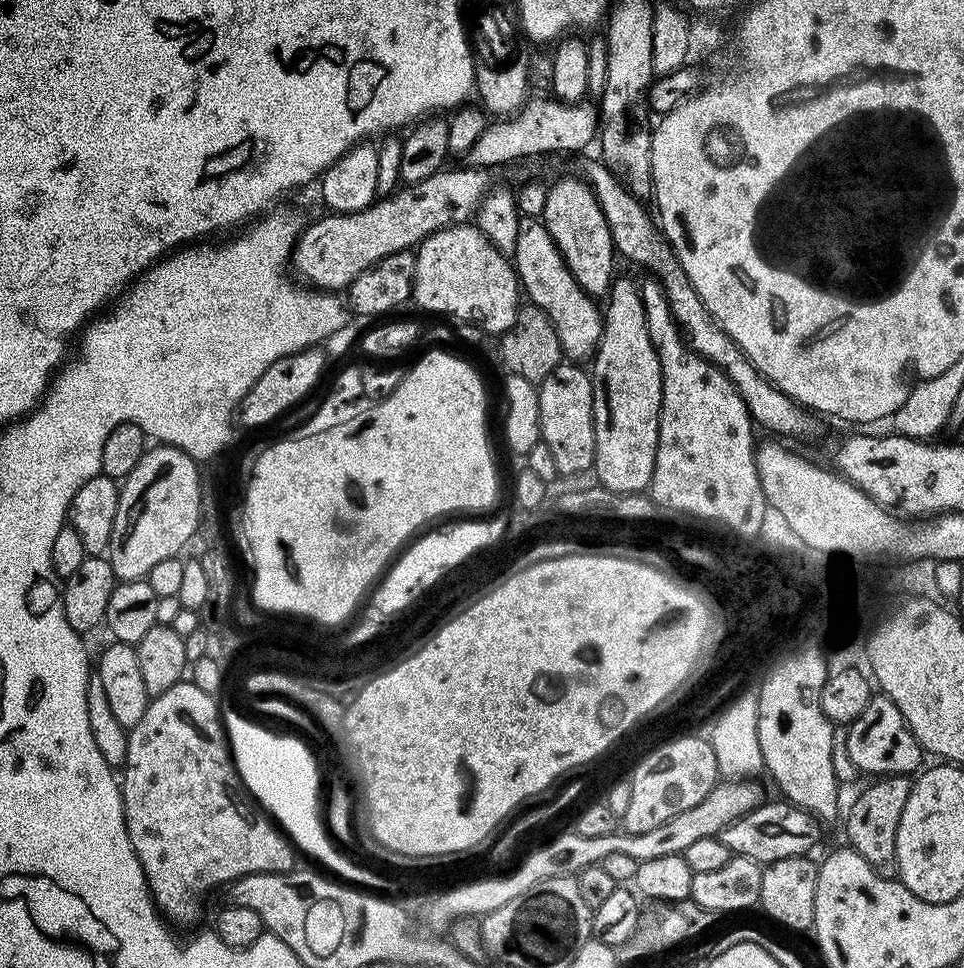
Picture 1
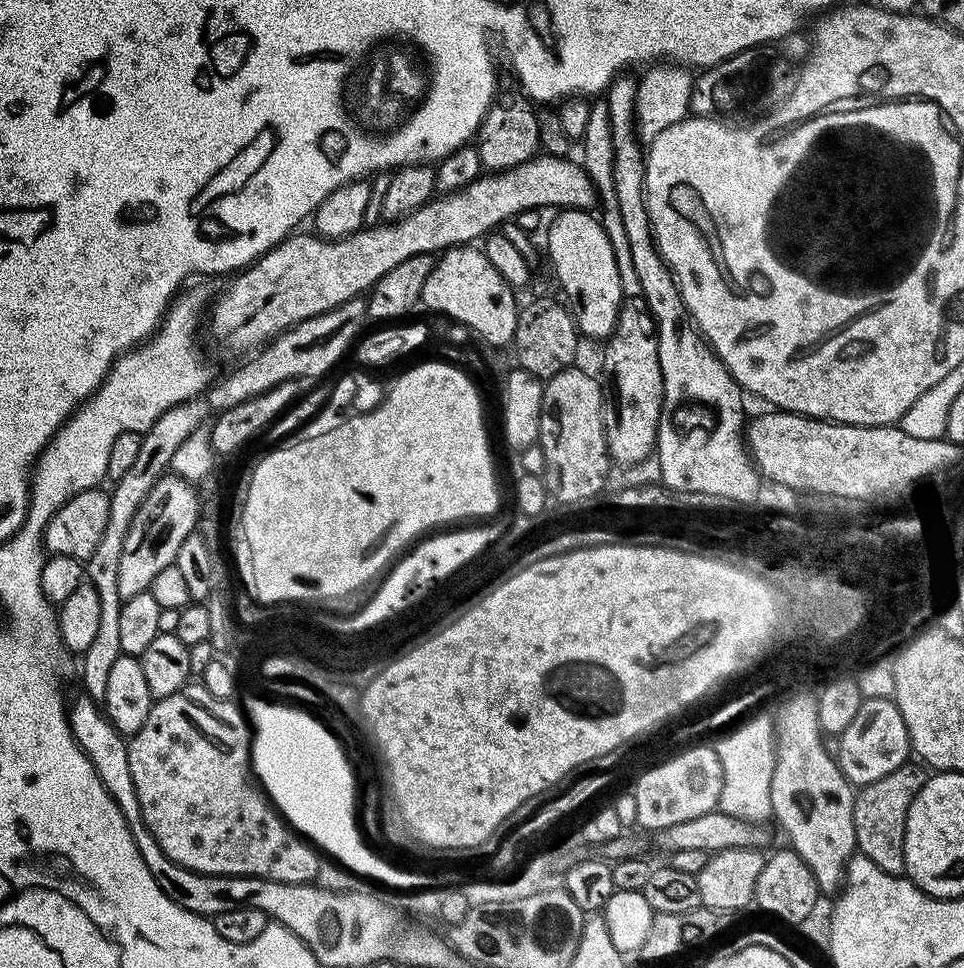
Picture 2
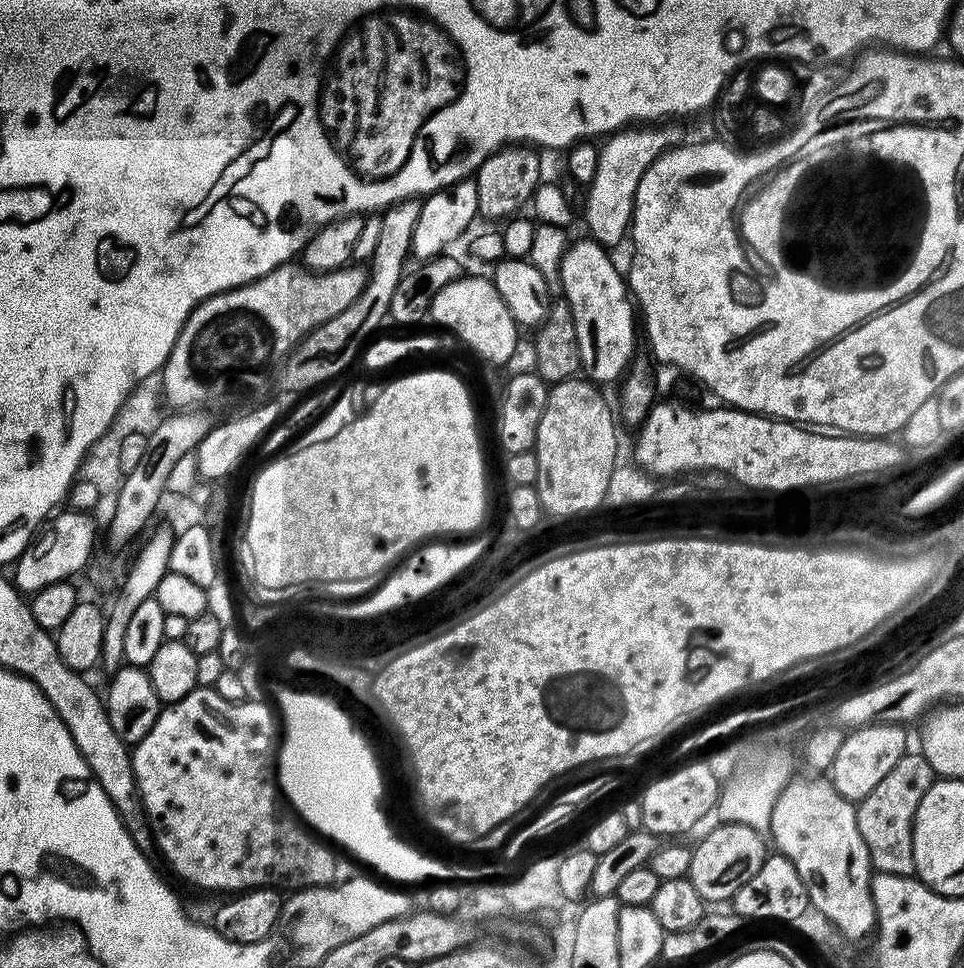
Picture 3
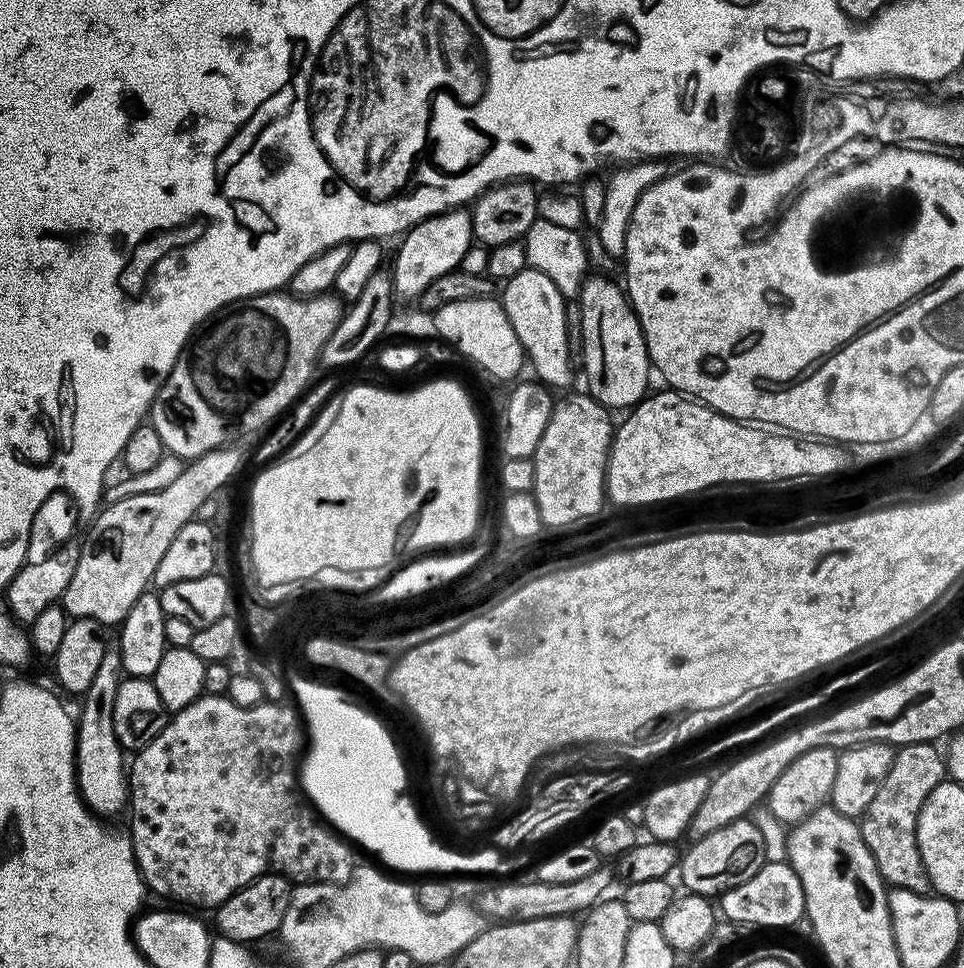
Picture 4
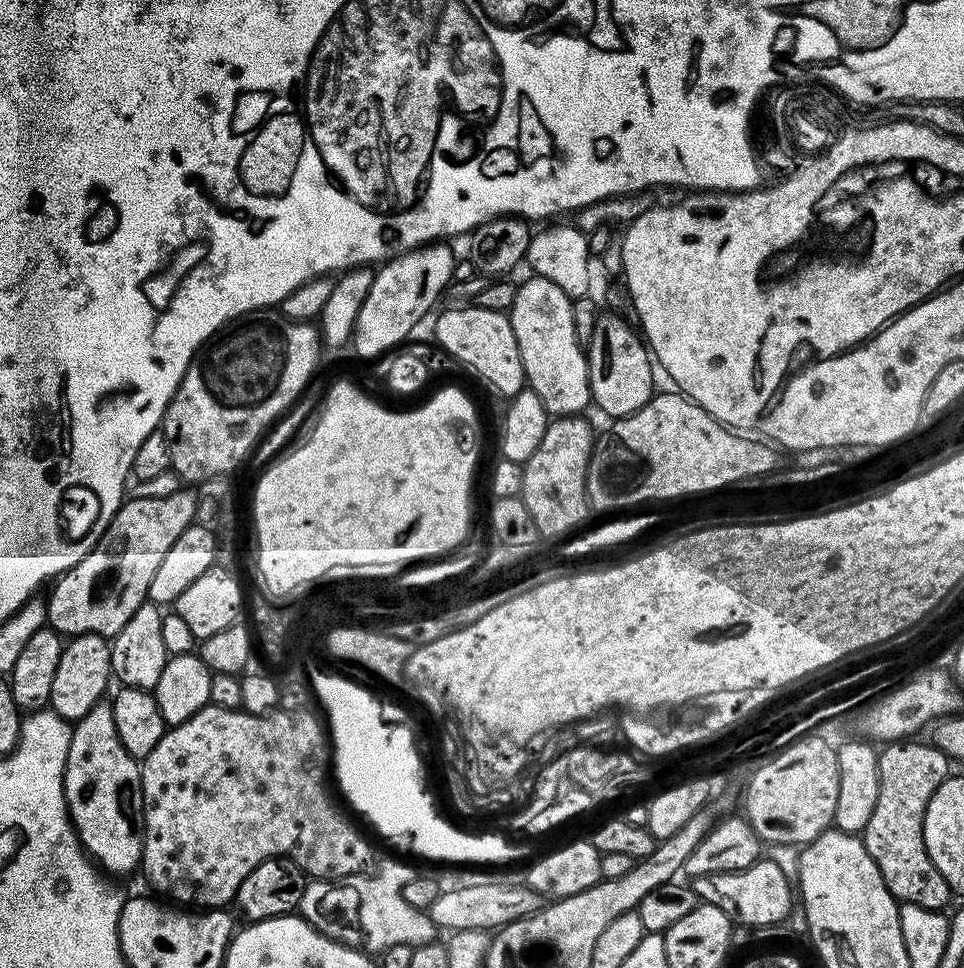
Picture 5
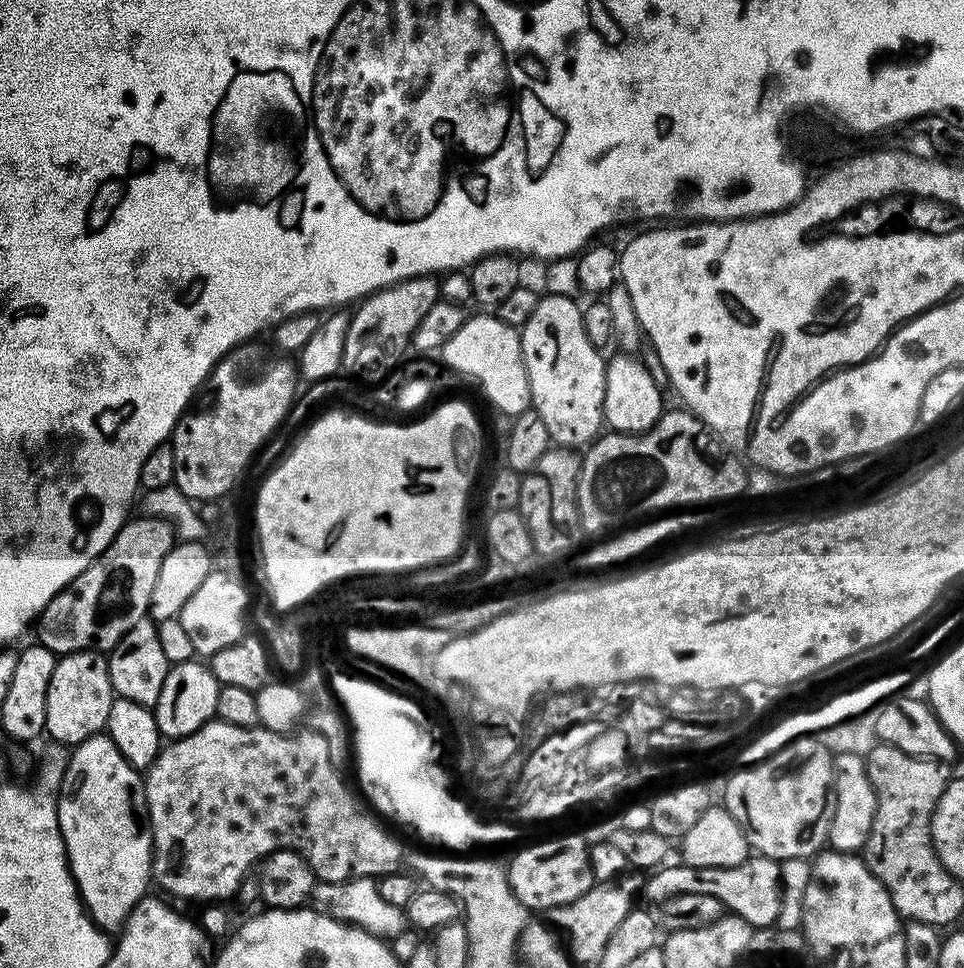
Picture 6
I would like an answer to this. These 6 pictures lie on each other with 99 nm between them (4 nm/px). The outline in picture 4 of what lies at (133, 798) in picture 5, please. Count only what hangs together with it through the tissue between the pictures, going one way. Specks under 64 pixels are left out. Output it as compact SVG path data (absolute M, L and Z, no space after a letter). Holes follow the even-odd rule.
M116 650L105 651L102 666L94 674L94 682L82 694L84 709L78 716L78 727L74 732L74 763L76 786L84 803L101 818L116 816L130 804L130 780L126 775L125 749L120 747L114 734L114 694L122 679L120 654Z

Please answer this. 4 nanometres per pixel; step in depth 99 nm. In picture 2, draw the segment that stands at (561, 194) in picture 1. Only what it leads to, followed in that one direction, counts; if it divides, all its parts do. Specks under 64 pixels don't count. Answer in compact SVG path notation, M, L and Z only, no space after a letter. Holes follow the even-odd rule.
M566 208L553 215L556 217L548 228L548 260L556 271L556 280L564 291L563 299L571 311L579 335L604 342L616 329L625 295L610 239L601 221L592 214L583 208Z

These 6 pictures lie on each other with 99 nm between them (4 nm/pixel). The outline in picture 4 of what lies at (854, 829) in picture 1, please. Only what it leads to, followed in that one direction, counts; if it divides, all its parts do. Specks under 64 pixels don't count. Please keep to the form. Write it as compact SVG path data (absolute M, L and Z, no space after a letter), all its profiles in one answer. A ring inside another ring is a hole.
M932 742L903 745L893 755L883 786L859 821L860 833L876 860L880 876L885 885L892 888L905 888L925 894L933 891L926 866L922 862L922 854L918 850L916 827L928 795L946 780L946 760L941 749L939 752L936 747Z

